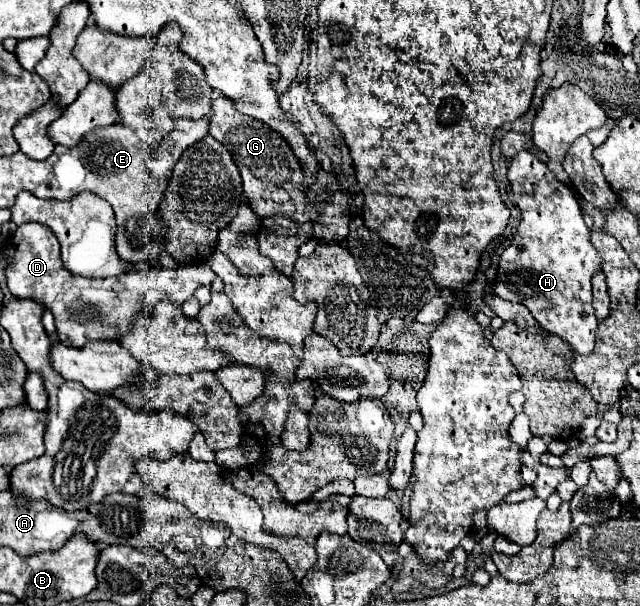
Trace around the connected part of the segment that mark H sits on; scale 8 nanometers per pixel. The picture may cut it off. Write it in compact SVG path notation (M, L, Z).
M519 152L511 160L509 182L517 198L517 208L521 210L521 222L511 244L501 254L499 268L497 268L497 282L493 284L493 292L503 300L521 302L523 306L527 306L527 310L531 312L531 316L537 320L537 324L543 330L563 336L563 340L577 354L589 354L595 346L595 330L597 330L597 318L591 306L591 278L595 272L601 270L601 256L591 242L591 230L583 222L579 202L575 194L569 192L569 188L565 188L565 184L561 184L553 176L547 164L535 158L531 152Z

